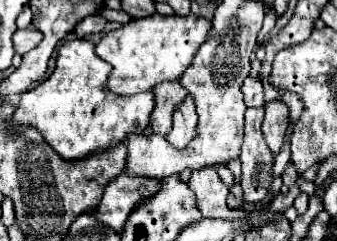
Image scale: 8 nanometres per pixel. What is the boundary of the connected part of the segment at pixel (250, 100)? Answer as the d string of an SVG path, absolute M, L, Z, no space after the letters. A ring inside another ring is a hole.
M247 77L243 81L243 95L245 95L245 105L247 107L261 107L265 103L263 99L263 83L259 79Z

